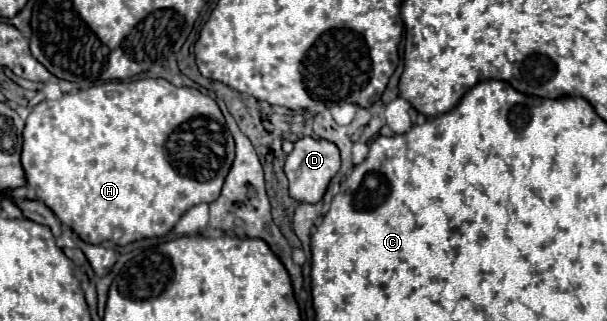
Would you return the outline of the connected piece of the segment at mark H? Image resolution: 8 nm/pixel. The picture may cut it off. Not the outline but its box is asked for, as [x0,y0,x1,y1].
[21,78,235,245]

